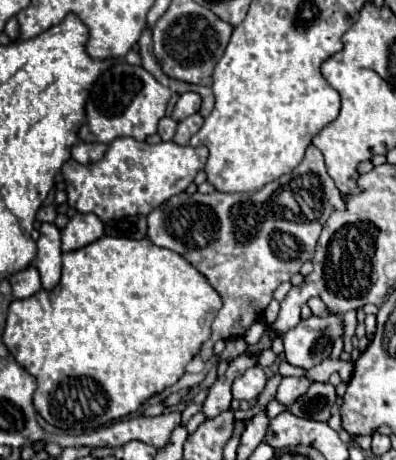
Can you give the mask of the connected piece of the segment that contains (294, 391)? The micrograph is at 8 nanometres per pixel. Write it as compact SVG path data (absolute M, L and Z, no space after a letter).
M284 377L282 383L278 385L276 401L280 401L286 407L290 407L298 397L302 397L308 391L310 383L312 381L308 381L306 377Z

